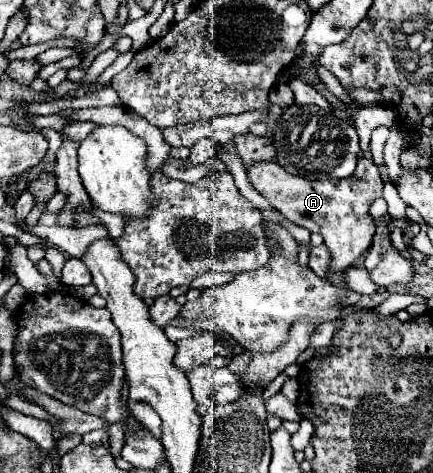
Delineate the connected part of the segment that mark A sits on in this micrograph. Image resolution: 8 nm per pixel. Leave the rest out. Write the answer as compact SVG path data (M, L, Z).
M365 157L359 159L355 173L351 177L340 179L334 185L330 185L327 180L307 181L301 177L293 177L285 173L283 167L275 161L249 165L247 177L253 183L253 187L285 219L293 221L299 227L305 227L311 233L319 233L325 239L325 245L331 253L327 281L331 281L333 285L343 285L343 289L347 289L349 285L343 279L343 273L369 251L375 237L375 223L369 215L369 205L373 199L381 197L383 179L373 160Z

